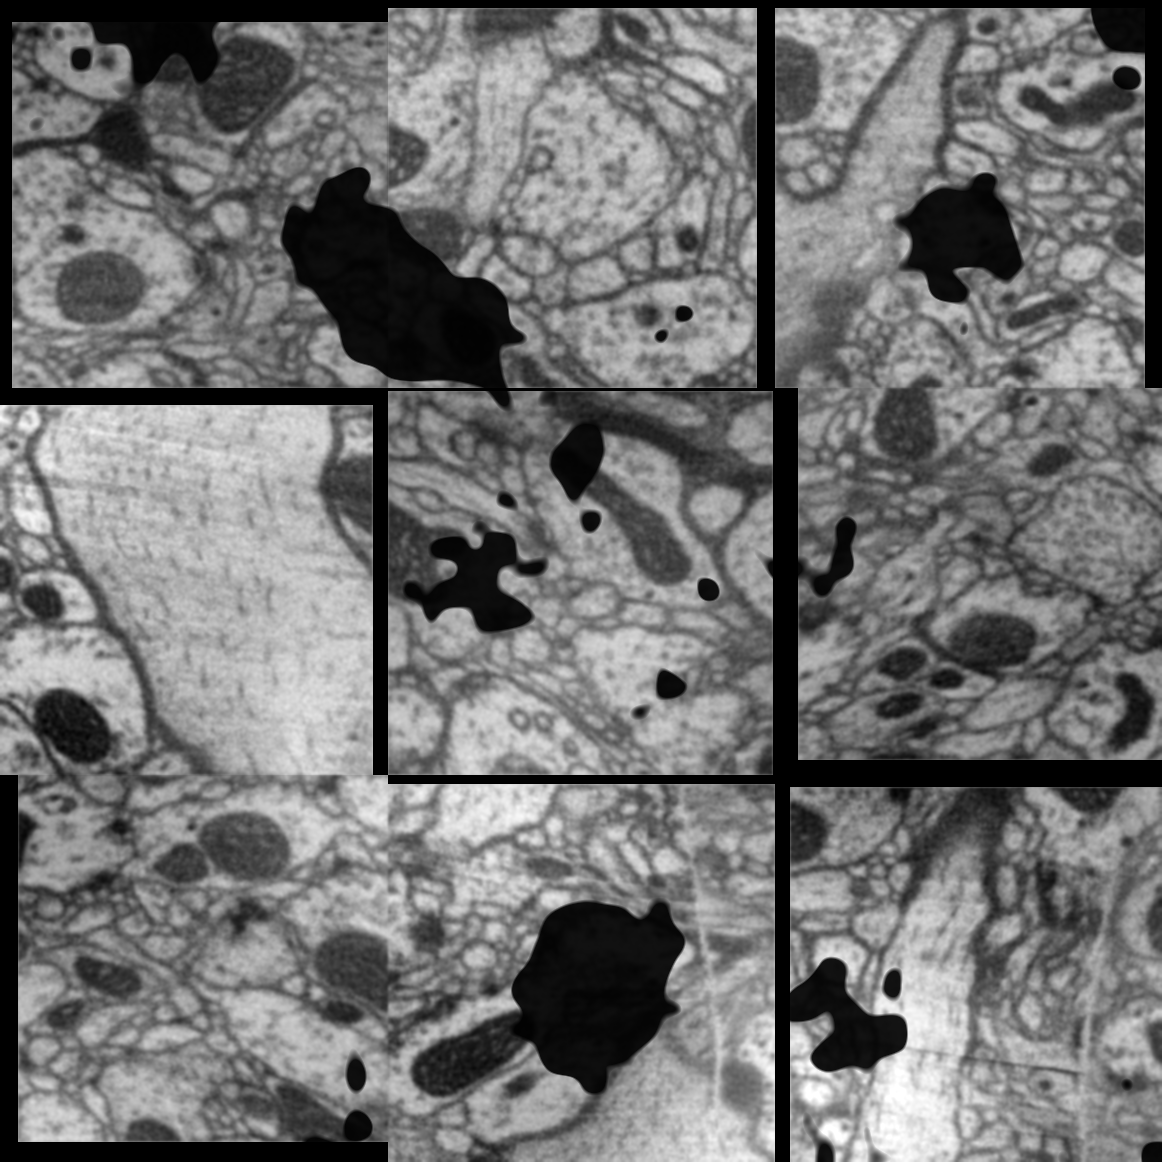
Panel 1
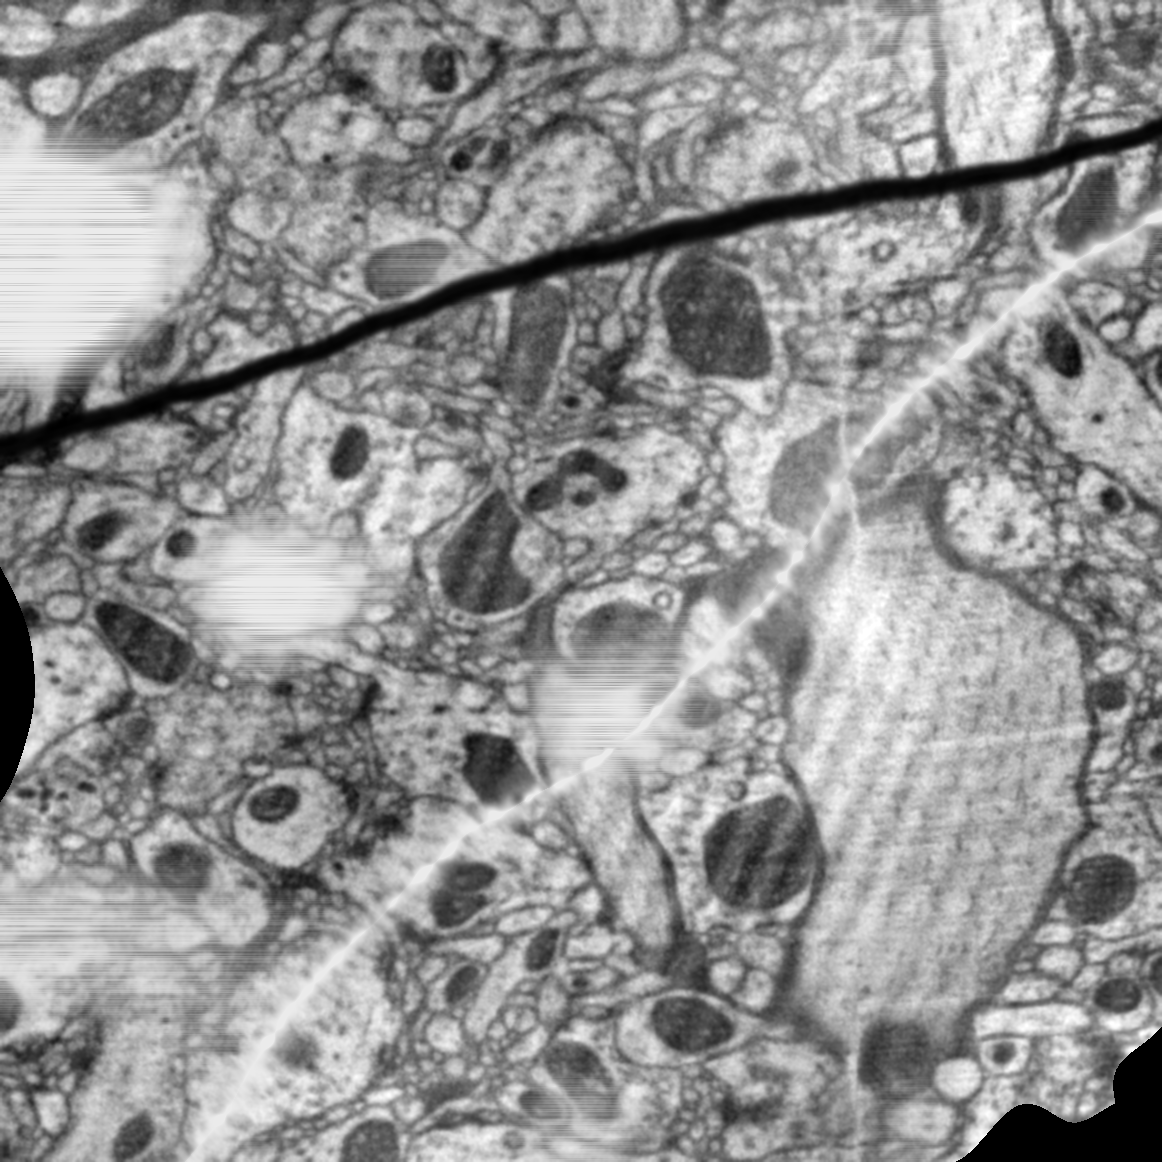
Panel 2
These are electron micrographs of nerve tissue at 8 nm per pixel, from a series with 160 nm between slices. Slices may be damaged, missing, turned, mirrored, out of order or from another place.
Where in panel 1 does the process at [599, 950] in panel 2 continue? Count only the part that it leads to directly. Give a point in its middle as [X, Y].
[959, 158]

